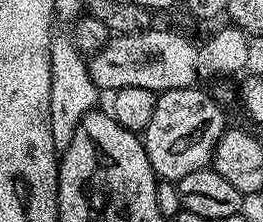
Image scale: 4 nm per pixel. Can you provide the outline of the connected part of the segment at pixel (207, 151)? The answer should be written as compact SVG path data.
M191 85L187 88L162 90L157 94L155 112L151 115L151 124L147 124L143 141L147 160L151 160L151 168L158 179L168 180L176 184L183 176L196 170L204 170L212 163L213 149L221 133L227 129L227 122L225 122L225 114L221 111L220 104L211 95L204 94L201 90L204 89Z

